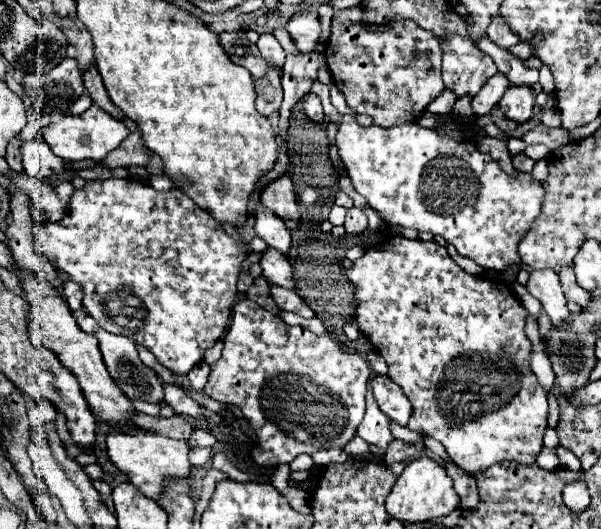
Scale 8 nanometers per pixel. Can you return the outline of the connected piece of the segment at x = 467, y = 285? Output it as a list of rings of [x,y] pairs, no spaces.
[[[390,236],[376,250],[370,248],[352,268],[344,270],[354,286],[354,320],[388,364],[388,378],[400,384],[412,404],[408,428],[436,438],[452,462],[468,474],[502,460],[534,464],[546,432],[546,392],[530,370],[532,344],[524,336],[526,312],[510,284],[464,272],[436,242]]]

